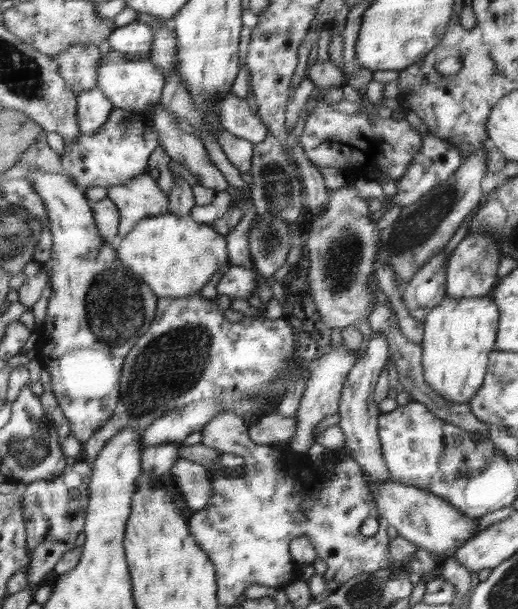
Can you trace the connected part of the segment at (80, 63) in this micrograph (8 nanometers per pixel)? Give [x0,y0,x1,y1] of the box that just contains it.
[54,46,100,93]

